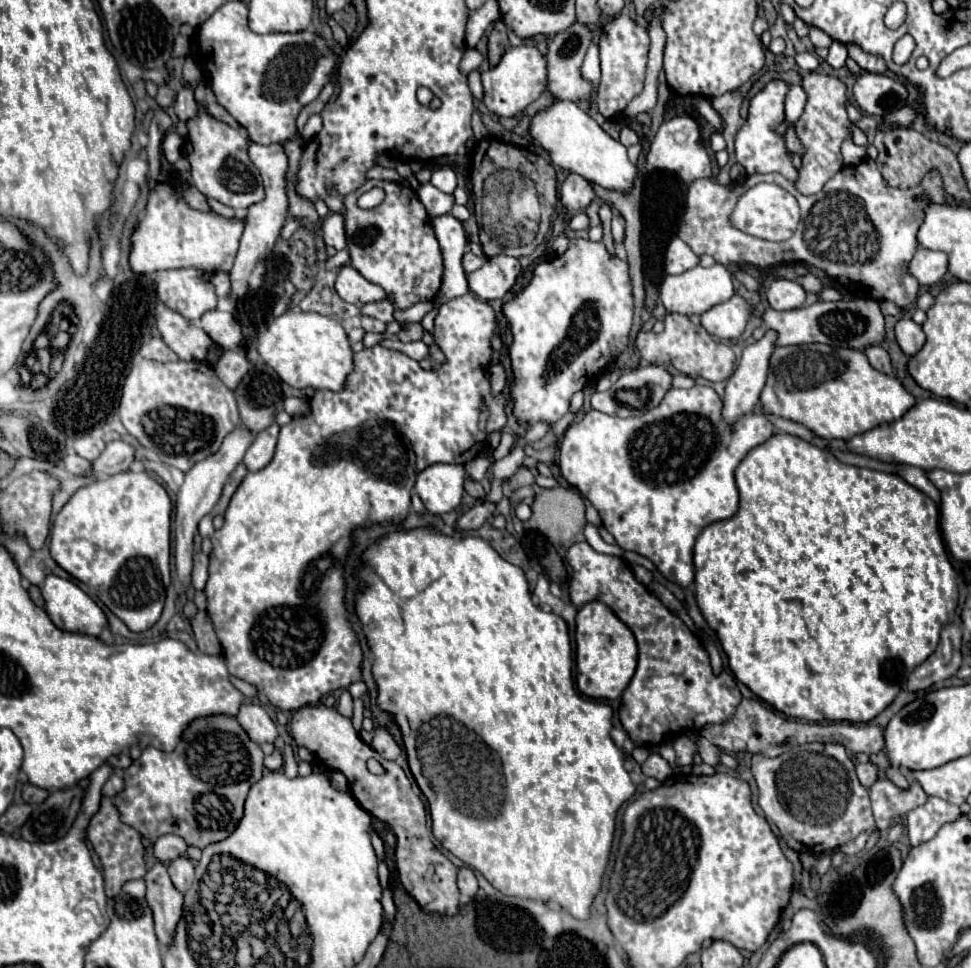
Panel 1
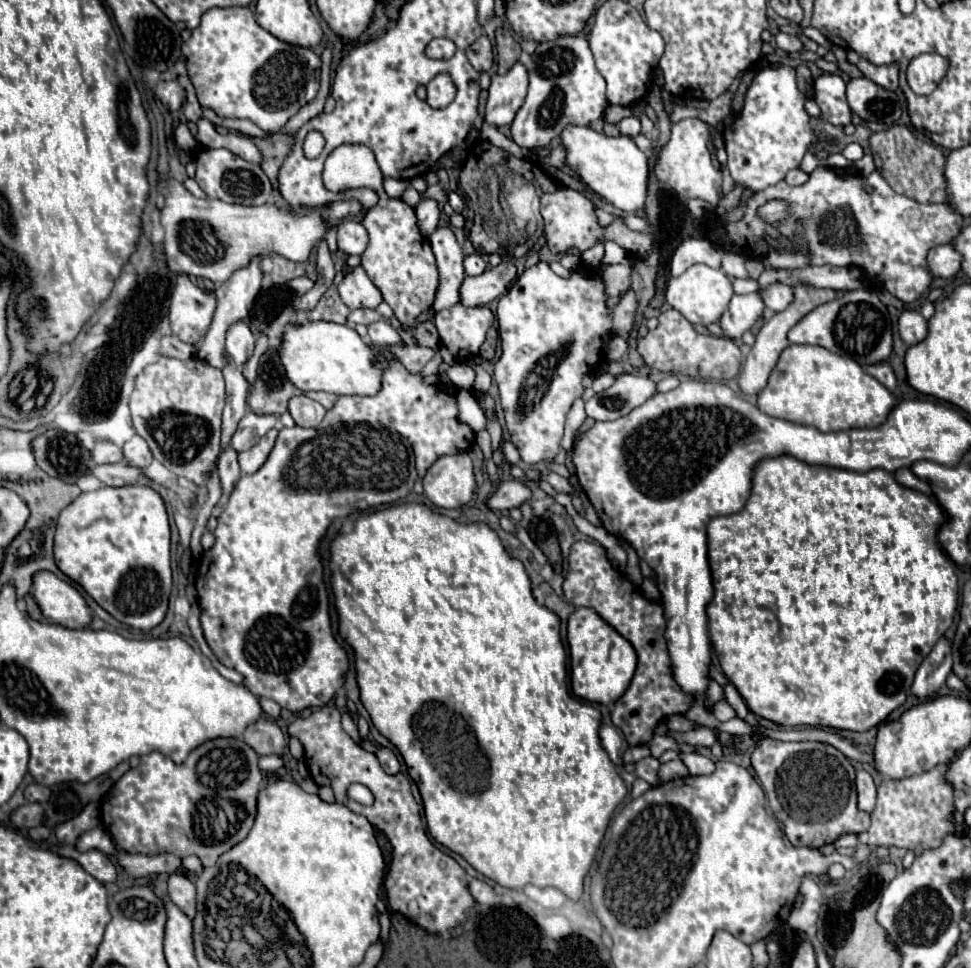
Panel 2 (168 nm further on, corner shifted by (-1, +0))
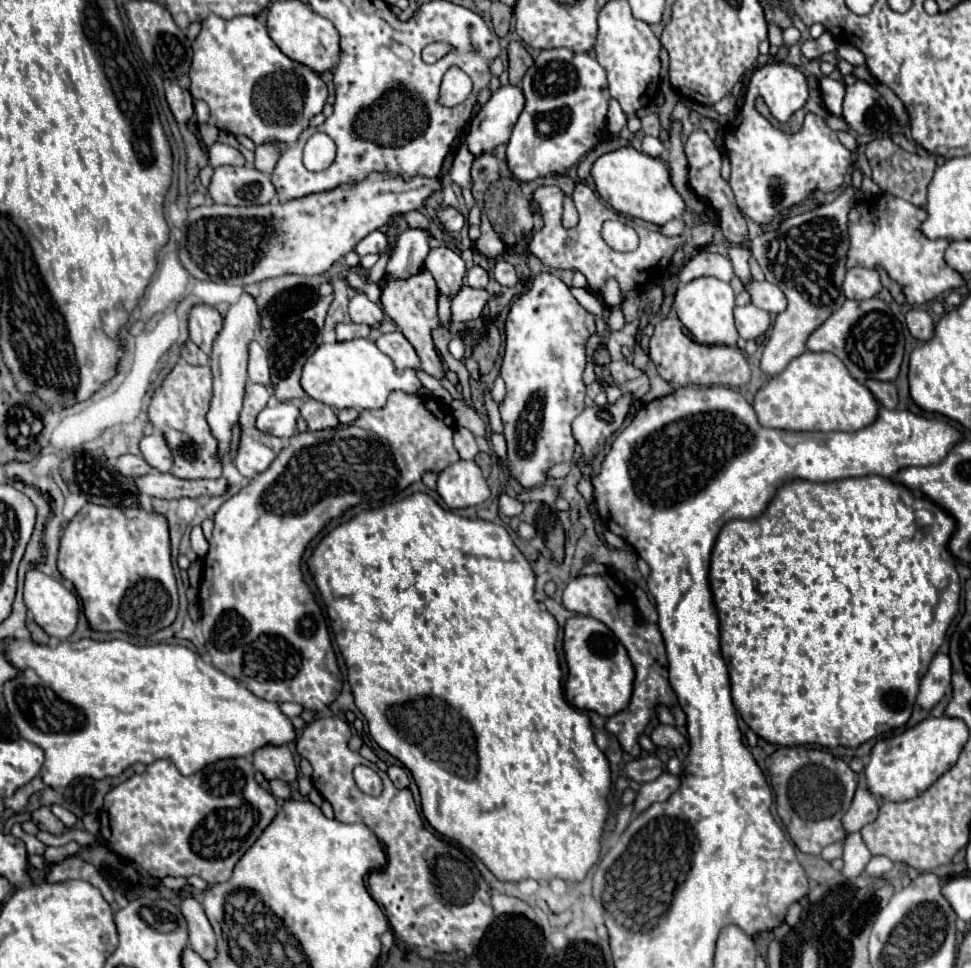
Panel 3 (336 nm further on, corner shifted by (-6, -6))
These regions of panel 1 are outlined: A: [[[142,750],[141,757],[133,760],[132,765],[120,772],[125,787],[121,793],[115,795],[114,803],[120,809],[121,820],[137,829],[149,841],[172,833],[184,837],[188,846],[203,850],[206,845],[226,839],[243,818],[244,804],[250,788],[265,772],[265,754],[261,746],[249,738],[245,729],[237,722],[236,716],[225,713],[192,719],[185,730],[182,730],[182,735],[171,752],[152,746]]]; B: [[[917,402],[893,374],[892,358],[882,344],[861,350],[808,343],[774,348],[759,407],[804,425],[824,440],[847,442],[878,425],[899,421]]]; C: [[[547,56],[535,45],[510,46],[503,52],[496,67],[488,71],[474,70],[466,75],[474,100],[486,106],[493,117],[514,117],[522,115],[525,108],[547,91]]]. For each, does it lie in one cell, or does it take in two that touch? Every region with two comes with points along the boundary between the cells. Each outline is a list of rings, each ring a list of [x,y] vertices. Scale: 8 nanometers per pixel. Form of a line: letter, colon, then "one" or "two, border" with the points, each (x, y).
A: one
B: two, border (864, 350), (866, 358), (875, 368), (892, 374)
C: two, border (480, 73), (479, 77), (483, 92), (480, 101)

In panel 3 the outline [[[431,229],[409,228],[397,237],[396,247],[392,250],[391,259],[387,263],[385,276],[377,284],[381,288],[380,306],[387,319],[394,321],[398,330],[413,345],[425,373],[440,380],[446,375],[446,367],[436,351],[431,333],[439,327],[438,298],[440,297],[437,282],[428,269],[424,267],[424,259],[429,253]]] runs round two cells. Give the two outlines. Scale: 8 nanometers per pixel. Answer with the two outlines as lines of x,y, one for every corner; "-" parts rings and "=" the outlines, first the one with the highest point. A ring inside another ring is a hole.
409,228
397,237
396,247
392,250
387,263
385,276
377,284
384,286
386,278
407,279
424,266
424,259
429,253
431,229
=
423,266
407,279
386,278
380,293
380,306
384,309
387,319
394,321
398,330
405,335
407,341
413,345
425,373
440,380
446,375
446,367
441,356
436,351
431,333
439,327
438,298
440,297
437,282
428,269

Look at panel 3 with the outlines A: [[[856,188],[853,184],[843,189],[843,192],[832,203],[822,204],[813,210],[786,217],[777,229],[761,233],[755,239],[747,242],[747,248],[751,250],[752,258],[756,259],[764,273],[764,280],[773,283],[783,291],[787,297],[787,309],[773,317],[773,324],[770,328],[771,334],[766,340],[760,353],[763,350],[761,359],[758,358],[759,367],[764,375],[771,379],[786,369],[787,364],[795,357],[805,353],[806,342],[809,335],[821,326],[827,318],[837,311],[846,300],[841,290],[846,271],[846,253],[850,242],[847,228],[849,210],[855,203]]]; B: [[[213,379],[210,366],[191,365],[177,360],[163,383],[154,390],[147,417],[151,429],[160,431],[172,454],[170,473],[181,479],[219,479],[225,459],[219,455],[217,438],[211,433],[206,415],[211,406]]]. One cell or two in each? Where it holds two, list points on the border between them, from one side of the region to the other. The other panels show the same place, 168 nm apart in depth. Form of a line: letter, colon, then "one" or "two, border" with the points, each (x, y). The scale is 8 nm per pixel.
A: one
B: one

